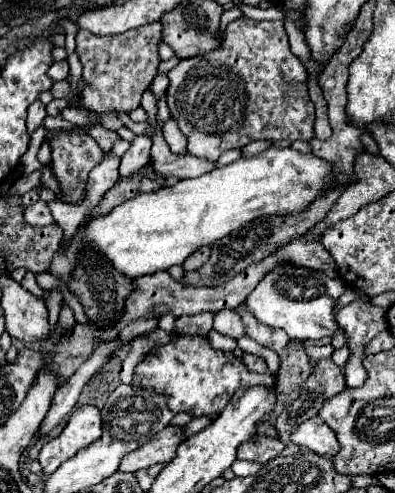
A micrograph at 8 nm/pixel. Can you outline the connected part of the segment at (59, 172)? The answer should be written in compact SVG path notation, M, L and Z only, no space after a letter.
M50 132L48 142L52 146L52 172L60 182L64 202L80 204L88 172L100 164L104 152L84 132Z

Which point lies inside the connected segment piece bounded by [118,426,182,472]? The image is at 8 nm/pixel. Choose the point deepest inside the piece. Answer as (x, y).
(162, 448)

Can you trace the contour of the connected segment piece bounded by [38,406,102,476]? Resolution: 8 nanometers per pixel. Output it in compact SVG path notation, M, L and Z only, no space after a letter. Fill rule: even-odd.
M94 406L78 408L70 416L62 434L42 446L38 462L44 466L44 474L46 476L52 474L64 460L72 458L78 450L86 448L88 444L100 438L102 438L100 410Z

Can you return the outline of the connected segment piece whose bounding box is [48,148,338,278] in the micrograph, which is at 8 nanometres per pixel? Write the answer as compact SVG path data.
M268 148L258 156L238 158L204 176L180 180L152 194L138 194L116 206L108 216L90 220L78 228L70 250L64 256L54 256L48 272L68 278L78 260L78 248L84 244L92 244L98 252L106 254L114 268L128 278L168 270L170 266L182 264L182 260L202 246L242 228L246 222L262 216L304 212L318 196L334 186L338 186L338 176L330 162L314 154L300 154L292 148Z

